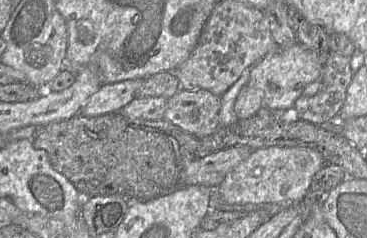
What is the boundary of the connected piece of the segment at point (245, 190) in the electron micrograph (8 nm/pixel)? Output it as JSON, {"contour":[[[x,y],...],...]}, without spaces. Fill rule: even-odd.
{"contour":[[[270,146],[255,149],[249,157],[231,170],[214,191],[225,205],[292,205],[309,193],[313,176],[327,161],[317,150],[306,147]]]}

